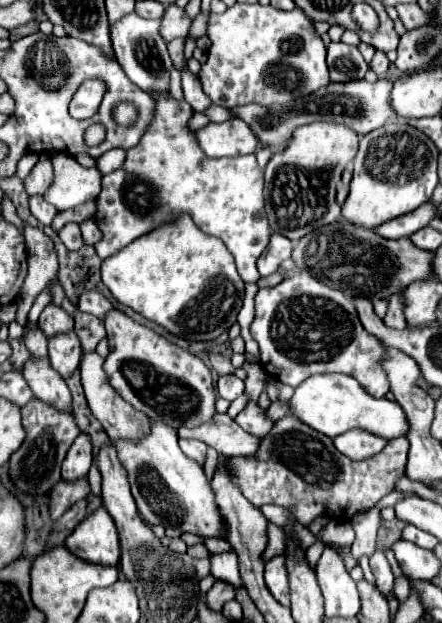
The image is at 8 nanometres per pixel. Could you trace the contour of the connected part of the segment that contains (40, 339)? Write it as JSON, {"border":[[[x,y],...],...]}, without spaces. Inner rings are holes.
{"border":[[[25,323],[25,345],[31,353],[31,357],[47,357],[47,337],[43,331],[39,331],[39,325]]]}

